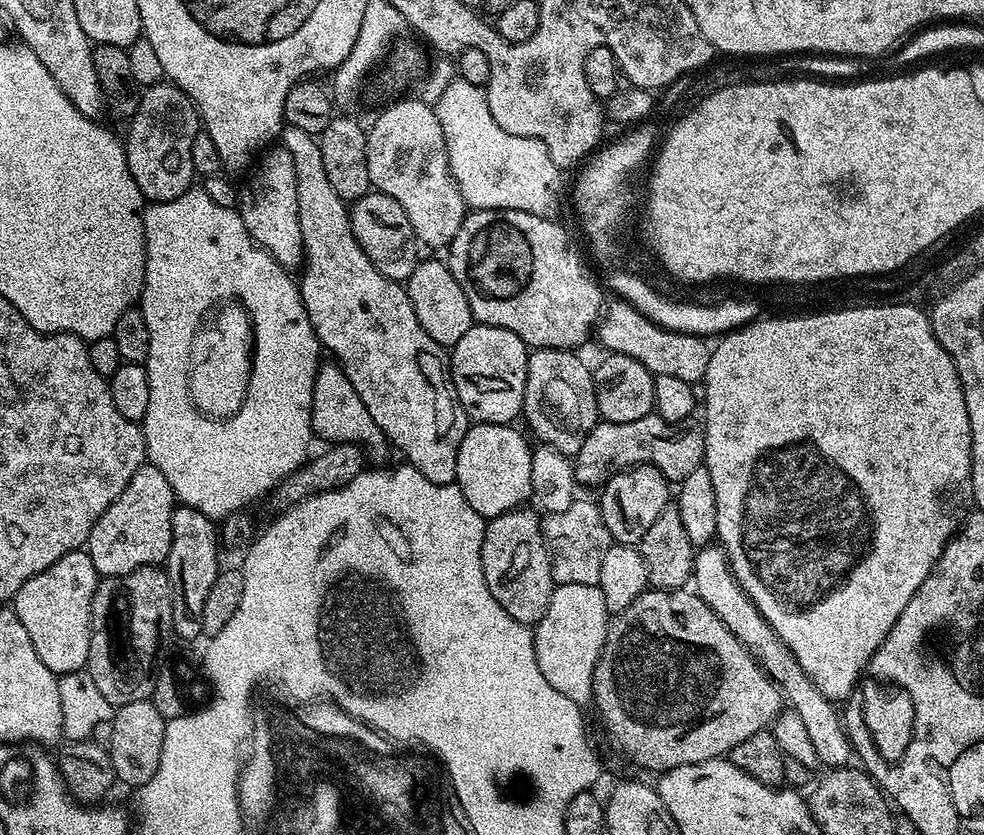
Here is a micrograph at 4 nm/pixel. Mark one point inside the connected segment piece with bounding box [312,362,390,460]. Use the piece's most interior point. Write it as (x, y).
(338, 415)

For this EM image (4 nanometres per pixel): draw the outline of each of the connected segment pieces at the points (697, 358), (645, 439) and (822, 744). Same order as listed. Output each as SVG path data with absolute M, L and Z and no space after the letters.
M612 298L607 301L598 321L598 336L599 332L600 344L606 348L604 350L634 358L654 377L682 378L682 382L692 384L703 380L706 366L710 366L713 345L705 337L666 330L650 322L646 314L638 314L638 310L634 310L634 306L624 300Z
M651 414L634 422L621 424L597 422L586 434L582 450L574 457L577 485L604 485L616 472L634 464L652 464L670 482L679 482L704 463L704 430L692 422L671 424Z
M709 546L697 551L691 583L696 595L702 598L702 602L706 602L706 606L710 606L710 610L714 610L720 621L740 639L744 647L755 656L764 672L775 681L787 707L802 716L803 725L806 726L807 736L811 739L819 763L831 769L847 767L854 753L837 705L828 700L826 694L818 690L818 686L814 686L806 670L798 666L798 658L794 658L790 646L786 646L786 642L778 638L774 626L770 626L770 622L762 618L758 606L754 606L746 590L742 590L742 586L736 580L723 548Z

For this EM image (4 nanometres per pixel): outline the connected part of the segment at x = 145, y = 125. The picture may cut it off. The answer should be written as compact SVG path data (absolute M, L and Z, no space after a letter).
M171 82L149 84L139 93L136 111L129 119L132 121L128 124L124 153L132 180L138 182L145 201L173 200L193 187L196 171L190 149L196 137L192 133L192 115L196 112L192 99Z

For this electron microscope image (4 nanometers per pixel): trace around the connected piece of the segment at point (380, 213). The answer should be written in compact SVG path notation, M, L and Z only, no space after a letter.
M369 190L362 198L351 201L350 215L354 236L366 258L370 258L370 262L374 262L374 266L386 274L386 278L397 282L408 281L418 262L418 241L410 226L410 218L406 218L406 210L402 210L402 206L398 206L390 194Z

